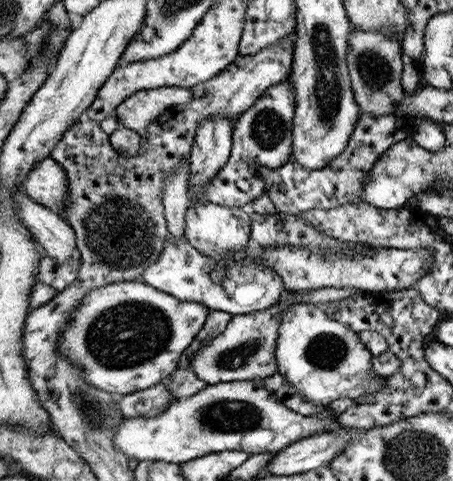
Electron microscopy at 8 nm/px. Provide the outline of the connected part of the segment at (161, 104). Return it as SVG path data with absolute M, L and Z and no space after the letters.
M163 86L143 89L126 97L116 107L121 127L138 131L145 135L147 126L167 107L191 102L191 88Z

